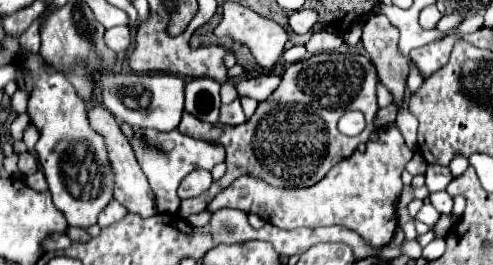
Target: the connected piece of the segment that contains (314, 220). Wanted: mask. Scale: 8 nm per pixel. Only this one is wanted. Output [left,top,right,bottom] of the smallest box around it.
[208,122,412,246]

